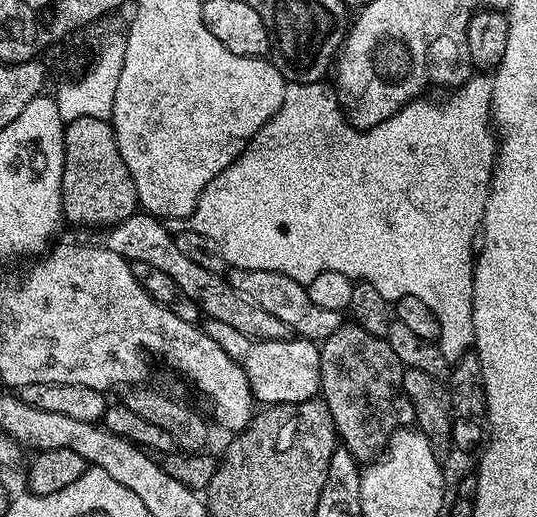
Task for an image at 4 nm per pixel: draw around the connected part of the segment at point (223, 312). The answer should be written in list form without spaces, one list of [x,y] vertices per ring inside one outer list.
[[[136,212],[125,220],[121,220],[116,226],[110,227],[104,233],[107,235],[101,238],[101,242],[107,249],[117,252],[117,256],[127,259],[132,264],[137,262],[153,264],[153,268],[165,272],[165,276],[170,276],[173,284],[177,284],[177,288],[181,288],[181,292],[185,292],[185,296],[189,296],[189,300],[193,300],[193,304],[197,304],[200,315],[213,320],[221,320],[221,324],[230,324],[233,328],[237,328],[237,332],[242,332],[243,335],[257,340],[282,342],[292,337],[288,326],[281,324],[281,320],[277,320],[277,316],[269,316],[269,312],[265,312],[265,308],[253,304],[253,300],[249,300],[249,296],[241,296],[241,292],[237,292],[237,288],[229,285],[226,277],[213,272],[205,272],[205,268],[200,268],[197,264],[193,264],[193,260],[188,260],[178,250],[175,234],[172,231],[167,231],[163,226],[166,225],[155,215]]]

